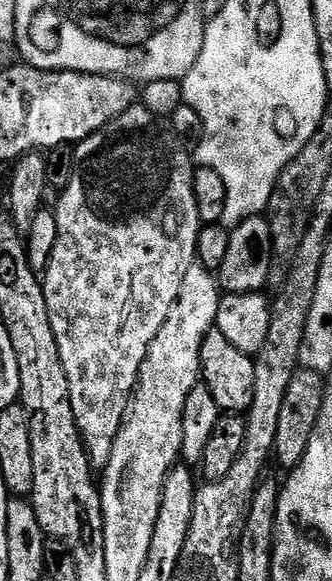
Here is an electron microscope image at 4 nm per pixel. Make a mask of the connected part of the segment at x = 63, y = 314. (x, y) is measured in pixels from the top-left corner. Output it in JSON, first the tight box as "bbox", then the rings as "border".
{"bbox":[42,104,200,468],"border":[[[140,104],[128,108],[128,112],[116,116],[116,120],[109,122],[104,129],[96,131],[74,146],[72,180],[68,188],[61,191],[59,198],[62,199],[58,202],[58,210],[53,211],[56,220],[56,244],[50,253],[49,262],[44,267],[42,291],[44,300],[48,304],[48,316],[52,320],[52,332],[60,348],[60,360],[64,364],[64,372],[68,372],[68,392],[72,400],[72,412],[76,416],[78,430],[82,433],[82,443],[86,446],[86,453],[89,454],[91,463],[98,468],[105,468],[112,456],[112,446],[116,444],[116,436],[128,417],[132,395],[139,385],[148,348],[152,340],[156,340],[156,332],[164,328],[164,320],[168,320],[168,312],[172,312],[180,296],[180,284],[184,284],[184,272],[188,272],[188,268],[196,262],[200,223],[194,195],[195,169],[195,163],[187,147],[178,141],[173,129],[163,125],[152,112],[148,112]]]}

